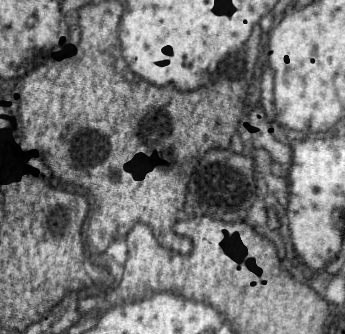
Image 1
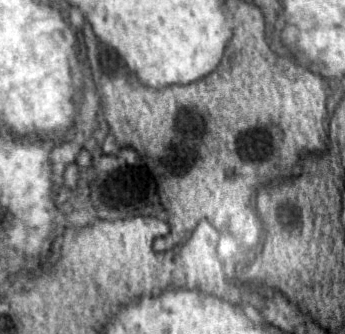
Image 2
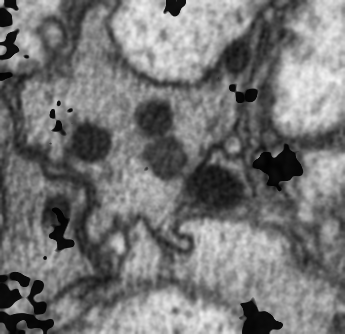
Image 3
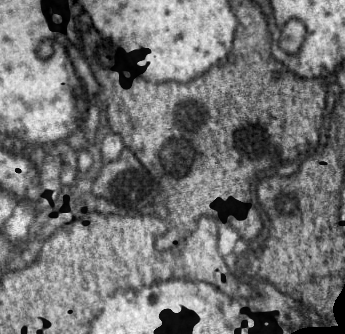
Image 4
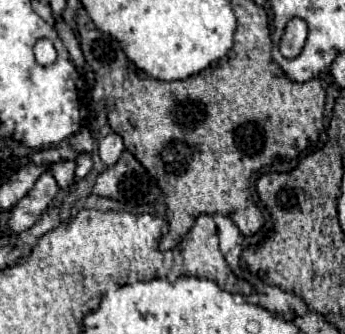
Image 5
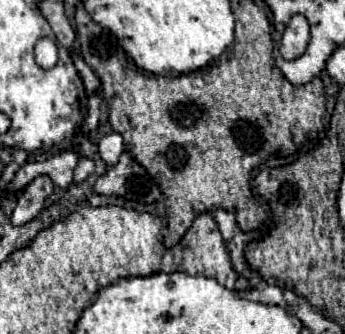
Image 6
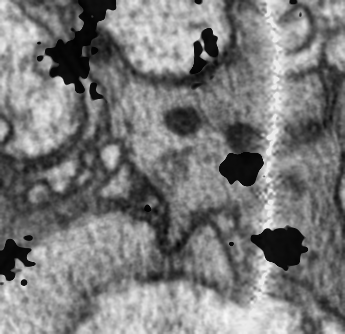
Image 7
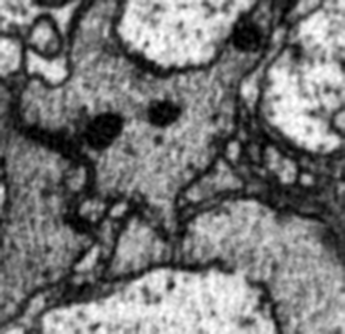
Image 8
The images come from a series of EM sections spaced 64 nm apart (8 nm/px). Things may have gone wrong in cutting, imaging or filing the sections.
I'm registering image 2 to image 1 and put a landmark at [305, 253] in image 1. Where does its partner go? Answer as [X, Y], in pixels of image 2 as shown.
[39, 253]

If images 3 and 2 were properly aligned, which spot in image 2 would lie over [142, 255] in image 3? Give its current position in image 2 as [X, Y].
[202, 255]

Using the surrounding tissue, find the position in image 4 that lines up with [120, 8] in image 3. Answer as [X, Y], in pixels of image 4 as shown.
[224, 8]

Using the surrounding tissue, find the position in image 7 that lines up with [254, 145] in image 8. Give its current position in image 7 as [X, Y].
[89, 152]

